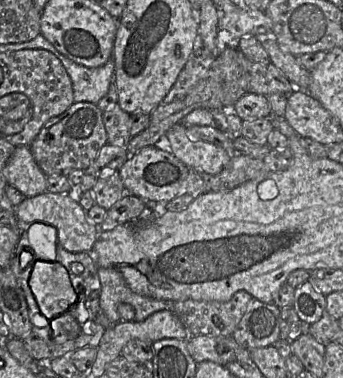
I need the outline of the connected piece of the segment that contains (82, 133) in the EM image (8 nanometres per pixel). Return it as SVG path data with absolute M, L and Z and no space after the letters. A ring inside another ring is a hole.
M74 102L65 112L51 118L29 145L31 153L46 176L52 174L68 175L72 170L86 170L106 145L107 132L103 113L97 104Z

